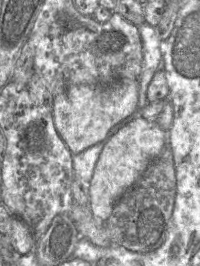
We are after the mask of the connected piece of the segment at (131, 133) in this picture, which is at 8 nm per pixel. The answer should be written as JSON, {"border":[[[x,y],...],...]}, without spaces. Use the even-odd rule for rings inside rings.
{"border":[[[141,115],[115,133],[104,145],[88,186],[89,208],[94,217],[105,222],[118,199],[140,178],[166,145],[167,132],[157,122]]]}

